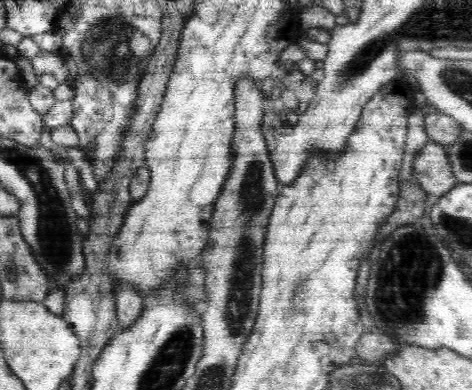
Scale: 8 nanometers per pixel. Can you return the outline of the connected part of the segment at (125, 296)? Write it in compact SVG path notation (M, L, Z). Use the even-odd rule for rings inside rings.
M117 282L115 301L117 306L117 319L119 330L130 328L144 310L144 300L133 284Z

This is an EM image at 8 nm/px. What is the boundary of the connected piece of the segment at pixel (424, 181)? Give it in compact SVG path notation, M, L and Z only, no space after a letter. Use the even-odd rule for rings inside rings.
M434 141L423 146L414 159L413 176L426 194L441 197L452 190L456 180L445 146Z

